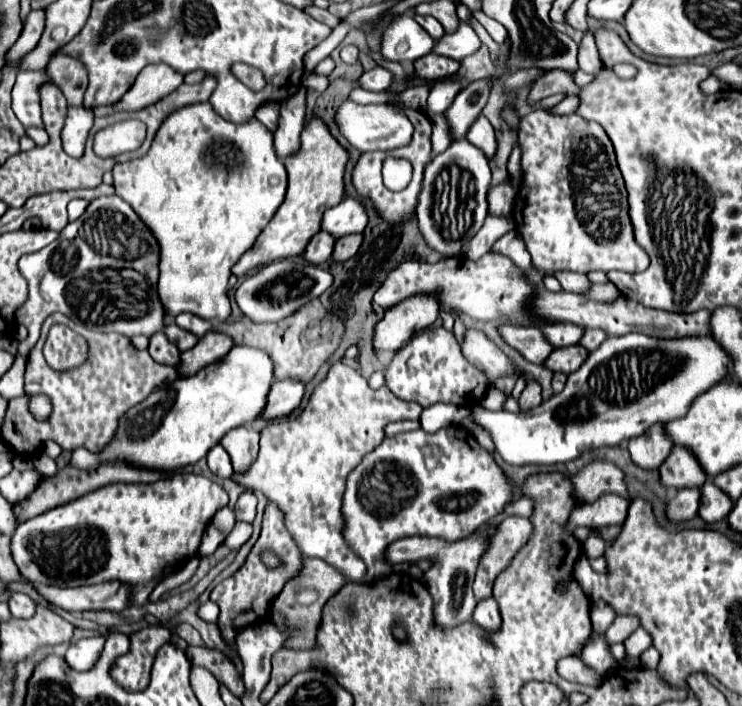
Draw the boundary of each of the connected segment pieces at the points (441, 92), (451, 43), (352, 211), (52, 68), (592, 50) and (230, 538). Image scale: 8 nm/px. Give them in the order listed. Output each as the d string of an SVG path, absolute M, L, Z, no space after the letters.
M443 81L443 83L433 83L429 97L427 97L427 113L437 115L443 113L455 99L457 91L461 91L463 85L457 81Z
M459 21L459 29L451 35L443 35L431 53L445 55L449 59L461 61L463 57L475 53L479 49L479 45L481 45L481 41L479 41L477 33L473 31L473 27L465 21Z
M343 199L339 205L331 207L323 215L323 231L329 231L335 239L343 235L353 235L353 233L363 233L367 225L367 213L363 205L355 199Z
M57 55L49 61L45 71L53 85L57 85L69 107L81 107L83 105L83 93L87 89L87 73L85 67L67 55Z
M585 35L583 41L581 41L581 47L579 47L579 67L583 71L587 71L587 73L593 73L593 75L597 75L603 69L601 57L599 57L597 47L595 47L595 39L591 35Z
M237 521L235 523L235 527L233 527L233 531L225 537L225 545L231 549L231 551L237 551L249 537L251 537L251 525L247 525L247 523L241 523L241 521Z

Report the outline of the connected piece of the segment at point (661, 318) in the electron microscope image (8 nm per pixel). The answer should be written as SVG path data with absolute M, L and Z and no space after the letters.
M539 289L533 301L533 309L537 315L549 319L549 321L563 321L563 323L575 323L581 327L591 327L591 329L601 329L605 331L609 337L621 337L627 335L627 331L639 331L645 335L653 335L655 339L681 339L685 335L711 335L711 327L709 327L709 311L697 311L697 313L689 313L689 315L681 315L681 313L669 313L669 311L657 311L657 309L649 309L643 307L637 301L619 297L613 303L597 303L597 301L581 301L583 297L577 293L567 293L567 291L559 291L559 293L549 293L547 289Z

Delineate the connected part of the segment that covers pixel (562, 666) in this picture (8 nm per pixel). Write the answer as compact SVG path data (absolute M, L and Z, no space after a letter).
M579 657L561 659L557 663L557 673L563 679L573 681L573 683L581 683L581 685L597 685L597 683L601 683L601 677L593 669L585 667Z

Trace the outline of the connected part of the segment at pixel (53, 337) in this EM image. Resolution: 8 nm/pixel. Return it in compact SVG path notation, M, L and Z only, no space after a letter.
M53 325L43 347L48 365L57 371L73 369L87 359L85 339L65 325Z

